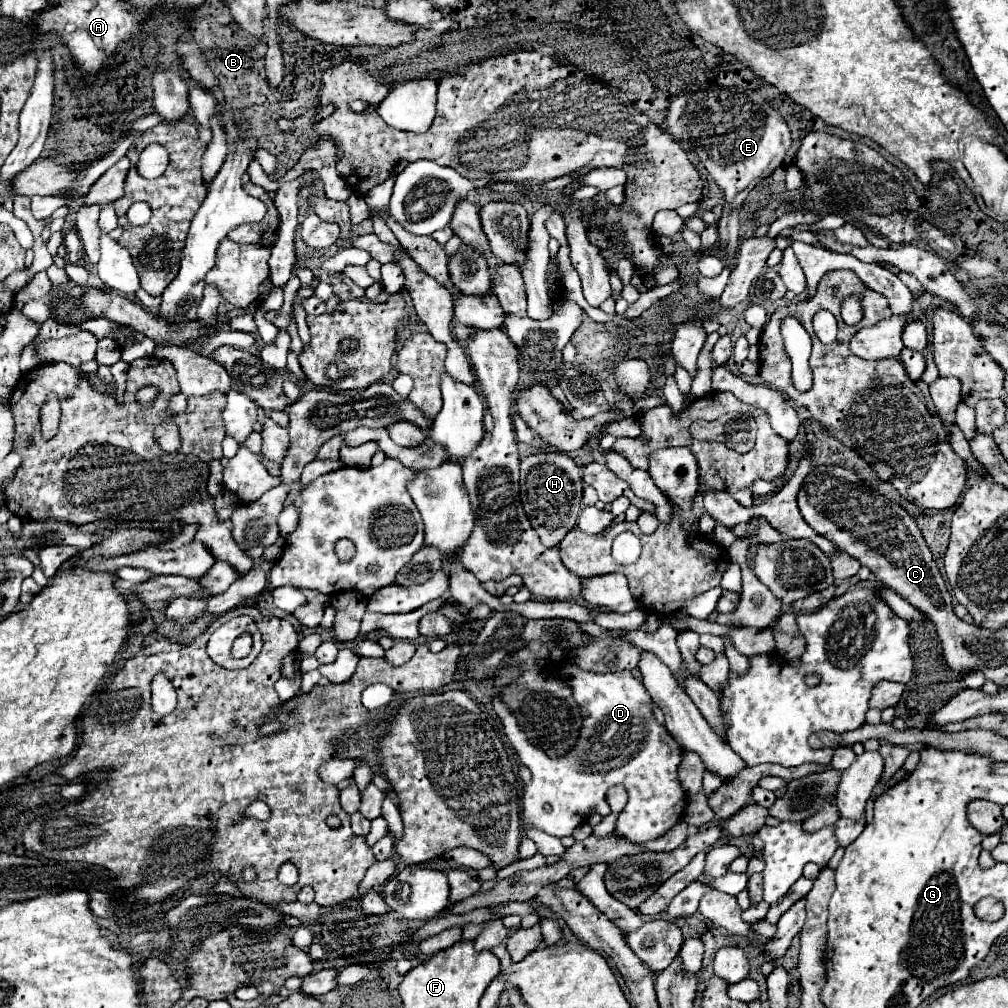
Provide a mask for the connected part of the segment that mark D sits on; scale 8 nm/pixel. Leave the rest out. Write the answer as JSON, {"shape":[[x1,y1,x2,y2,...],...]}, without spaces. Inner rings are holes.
{"shape":[[569,660,553,666,555,676,569,680,569,686,575,694,575,700,581,708,583,728,575,748,561,758,549,758,543,750,535,748,519,728,511,710,495,696,499,686,505,686,519,670,503,668,493,682,493,706,499,718,503,720,505,734,513,748,517,750,521,762,531,770,533,782,525,786,523,792,523,824,535,830,543,830,551,836,563,838,571,836,579,826,579,820,589,814,591,808,597,808,601,816,611,812,607,802,607,788,623,784,629,800,627,806,617,814,615,832,631,842,643,844,655,840,683,816,685,792,677,780,677,766,681,762,681,748,671,738,671,734,659,726,649,708,649,694,631,672,615,674,593,674,577,666,571,666],[551,804,551,812,545,812,543,806]]}

